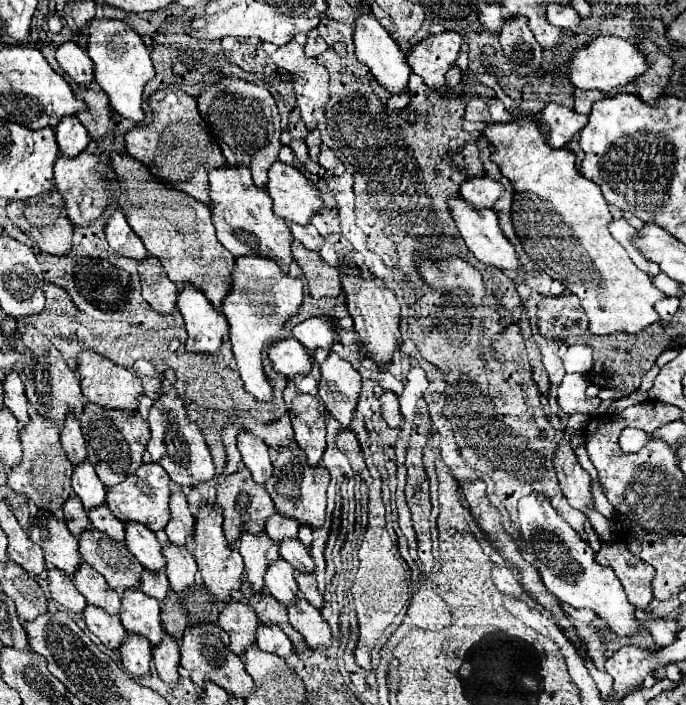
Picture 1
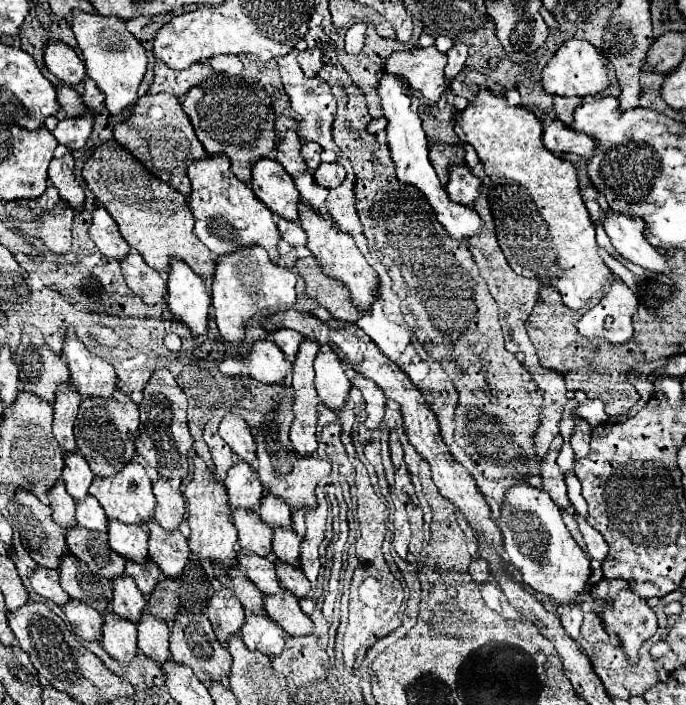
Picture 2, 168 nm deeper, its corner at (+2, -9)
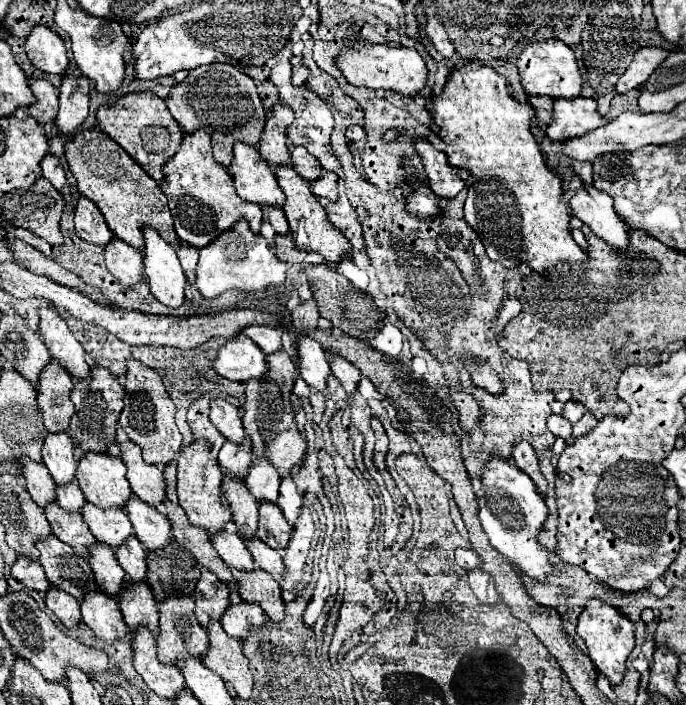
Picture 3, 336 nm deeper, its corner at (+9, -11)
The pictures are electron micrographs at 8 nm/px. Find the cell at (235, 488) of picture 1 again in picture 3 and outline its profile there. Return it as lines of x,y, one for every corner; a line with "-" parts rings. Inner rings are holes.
245,439
241,445
225,441
225,445
219,451
221,471
233,479
245,479
245,473
249,473
251,463
253,463
253,453
249,439

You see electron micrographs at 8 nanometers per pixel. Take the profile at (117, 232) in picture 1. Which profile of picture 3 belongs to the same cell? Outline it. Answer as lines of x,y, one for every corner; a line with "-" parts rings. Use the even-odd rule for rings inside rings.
81,197
77,201
75,231
83,241
99,245
99,247
105,247
105,243
111,243
111,239
113,239
113,233
107,227
101,211
87,197

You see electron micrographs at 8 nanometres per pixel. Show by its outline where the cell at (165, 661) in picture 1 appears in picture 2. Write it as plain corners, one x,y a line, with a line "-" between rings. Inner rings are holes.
144,611
136,627
138,627
138,647
146,657
156,661
158,665
170,659
168,651
170,627
164,619
152,617
148,611

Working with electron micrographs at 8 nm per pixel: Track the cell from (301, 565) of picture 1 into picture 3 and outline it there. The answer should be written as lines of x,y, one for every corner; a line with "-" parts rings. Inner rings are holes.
259,503
259,529
257,537
273,549
285,549
293,529
287,525
281,509
273,503

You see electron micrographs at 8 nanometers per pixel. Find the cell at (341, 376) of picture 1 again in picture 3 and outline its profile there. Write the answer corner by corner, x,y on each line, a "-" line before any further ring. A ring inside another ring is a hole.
309,335
299,339
299,375
305,379
309,387
315,391
325,391
327,389
327,377
329,377
329,363
325,359
323,347
311,339

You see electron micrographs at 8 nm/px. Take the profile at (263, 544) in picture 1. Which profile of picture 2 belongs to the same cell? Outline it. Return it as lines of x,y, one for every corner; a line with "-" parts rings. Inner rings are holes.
234,509
232,519
238,529
238,547
252,549
258,555
268,555
272,551
272,529
256,511

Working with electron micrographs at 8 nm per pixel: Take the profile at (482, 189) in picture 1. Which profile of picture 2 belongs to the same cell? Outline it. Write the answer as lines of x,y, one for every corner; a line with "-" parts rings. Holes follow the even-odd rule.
456,165
448,169
448,183
446,193
454,203
472,205
472,201
480,193
480,179
472,175
466,165

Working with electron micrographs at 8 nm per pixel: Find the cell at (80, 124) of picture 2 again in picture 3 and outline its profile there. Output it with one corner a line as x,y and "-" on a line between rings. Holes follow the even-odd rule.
67,77
59,89
59,113
55,117
55,125
63,137
71,137
77,127
85,121
89,113
89,91
91,83
87,77

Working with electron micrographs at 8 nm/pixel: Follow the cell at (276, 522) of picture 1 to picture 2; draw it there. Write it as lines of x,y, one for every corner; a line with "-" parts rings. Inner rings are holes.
264,489
264,495
262,495
262,503
260,503
260,509
258,509
260,517
264,523
268,523
270,527
276,527
276,525
284,525
284,527
290,527
292,525
292,515
290,515
290,507
276,495
272,495
270,491

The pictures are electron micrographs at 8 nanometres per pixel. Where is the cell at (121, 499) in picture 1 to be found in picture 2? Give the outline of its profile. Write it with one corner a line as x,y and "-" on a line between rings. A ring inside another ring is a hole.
126,463
124,469
112,477
94,477
88,493
98,499
98,503
104,507
108,517
118,519
122,523
142,523
144,525
150,519
154,519
156,499
152,493
152,481
146,469
138,463

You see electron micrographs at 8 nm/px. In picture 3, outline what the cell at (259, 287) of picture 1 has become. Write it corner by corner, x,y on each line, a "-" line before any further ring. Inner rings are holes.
241,219
233,229
221,233
211,245
203,247
197,263
197,289
205,299
235,289
243,293
263,291
267,287
281,287
285,283
285,263
279,261
261,235
253,235
249,225

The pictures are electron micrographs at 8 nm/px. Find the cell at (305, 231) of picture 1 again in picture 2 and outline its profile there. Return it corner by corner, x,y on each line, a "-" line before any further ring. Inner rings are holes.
276,219
278,221
278,231
284,241
290,245
304,245
306,243
306,233
298,225
298,221
288,221
288,219

